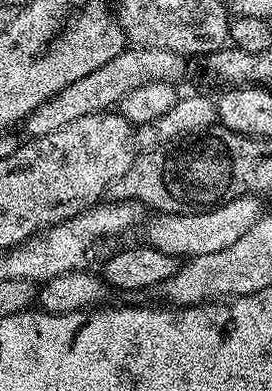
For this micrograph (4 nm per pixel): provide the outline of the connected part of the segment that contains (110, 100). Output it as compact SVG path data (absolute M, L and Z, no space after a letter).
M126 48L118 56L108 58L102 68L94 68L90 76L82 76L82 80L74 80L62 92L58 92L50 100L46 100L34 112L24 119L23 129L28 129L29 139L41 138L50 132L58 132L70 124L70 120L78 120L82 116L99 114L119 107L122 96L134 88L142 88L142 84L151 82L179 83L179 78L187 72L185 55L166 52L165 50L146 50L143 48Z

